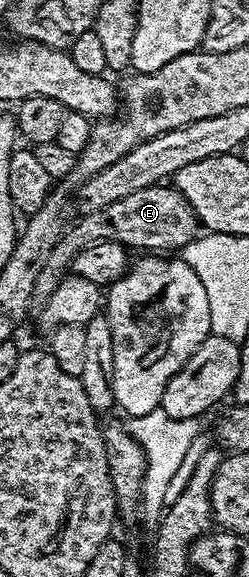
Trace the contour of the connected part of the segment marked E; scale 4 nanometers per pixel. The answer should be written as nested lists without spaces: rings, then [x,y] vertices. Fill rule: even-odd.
[[[167,183],[150,185],[141,191],[133,191],[133,195],[125,195],[125,199],[117,199],[117,203],[109,203],[109,207],[101,207],[101,211],[84,213],[78,218],[76,225],[71,225],[60,232],[53,251],[49,251],[49,259],[45,259],[45,267],[41,267],[41,275],[37,275],[35,292],[46,299],[63,281],[71,266],[71,261],[87,245],[98,245],[101,241],[116,241],[128,250],[139,251],[181,251],[190,241],[194,241],[201,233],[201,222],[194,209],[178,189]]]

